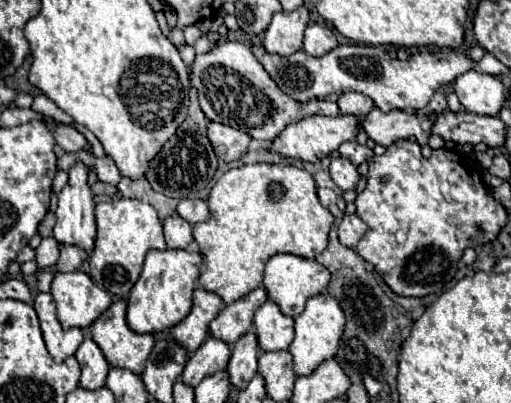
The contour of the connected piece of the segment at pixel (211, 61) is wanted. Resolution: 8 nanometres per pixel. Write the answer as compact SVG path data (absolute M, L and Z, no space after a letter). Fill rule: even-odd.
M217 42L209 52L197 54L195 62L189 66L189 76L191 86L197 90L201 110L211 122L243 130L255 140L271 140L281 134L287 124L297 122L303 116L339 114L335 102L313 100L309 104L297 104L293 98L285 96L277 84L269 80L269 74L261 68L251 50L239 42Z

